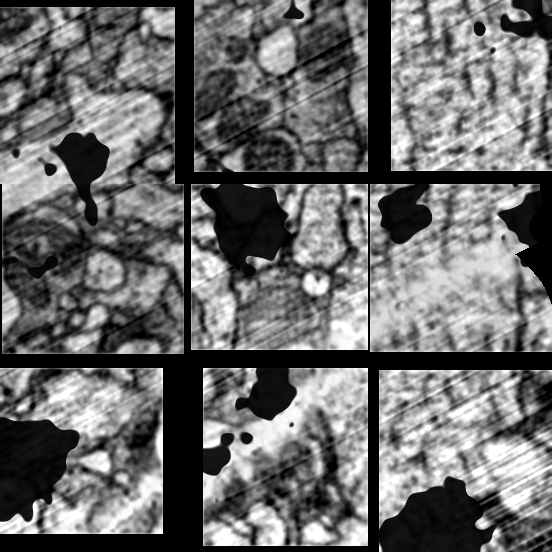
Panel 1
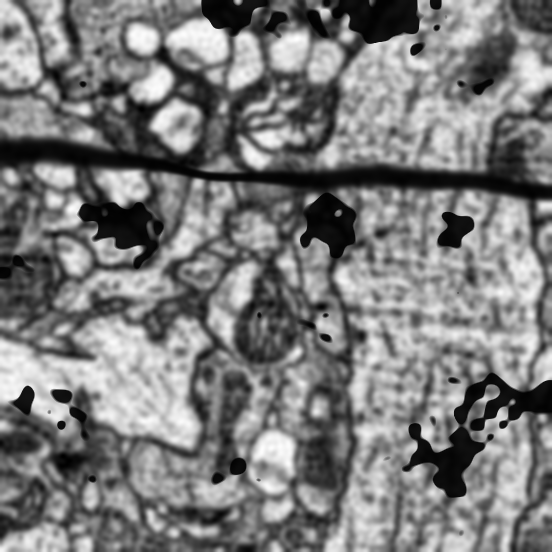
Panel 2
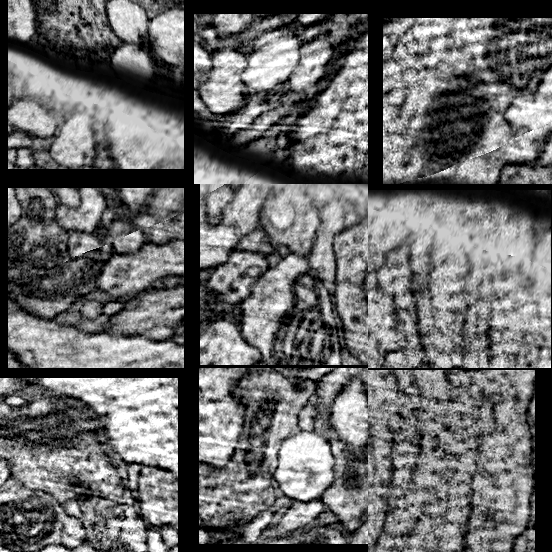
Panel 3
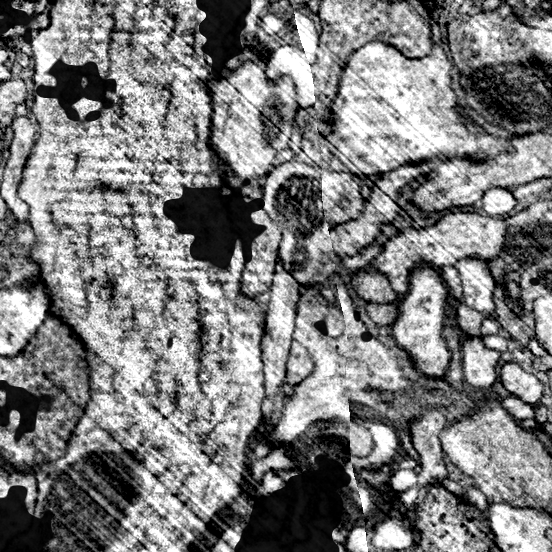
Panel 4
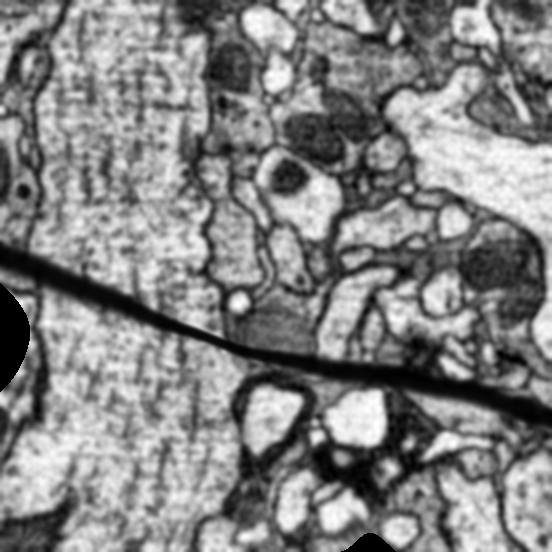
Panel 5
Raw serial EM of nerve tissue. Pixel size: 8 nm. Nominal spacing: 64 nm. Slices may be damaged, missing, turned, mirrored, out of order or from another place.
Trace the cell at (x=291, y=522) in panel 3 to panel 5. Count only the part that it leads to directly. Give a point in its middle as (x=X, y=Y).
(x=266, y=26)

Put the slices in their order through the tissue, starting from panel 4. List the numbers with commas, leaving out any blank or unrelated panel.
4, 3, 2, 1, 5

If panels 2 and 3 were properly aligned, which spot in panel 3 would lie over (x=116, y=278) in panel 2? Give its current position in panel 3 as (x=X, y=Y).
(x=169, y=253)

